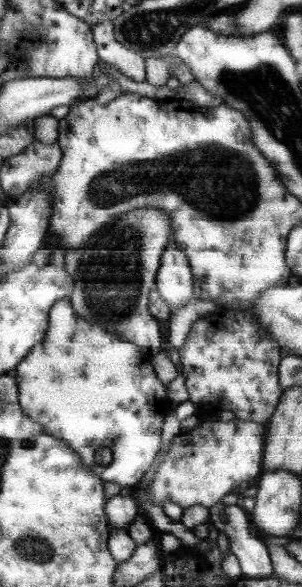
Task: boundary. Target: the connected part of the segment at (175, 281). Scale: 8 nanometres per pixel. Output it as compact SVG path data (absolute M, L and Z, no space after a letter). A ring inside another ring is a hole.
M172 235L157 277L156 288L170 309L182 307L196 296L194 273L188 256L177 245L178 237Z

